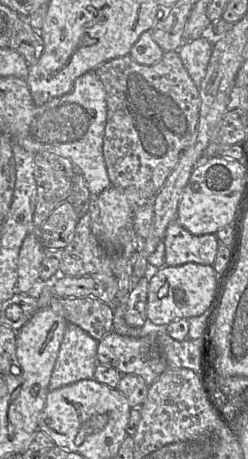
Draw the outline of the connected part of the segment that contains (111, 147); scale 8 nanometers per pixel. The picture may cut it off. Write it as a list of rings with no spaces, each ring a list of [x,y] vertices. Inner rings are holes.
[[[166,51],[155,65],[142,65],[129,55],[108,60],[94,70],[106,92],[107,121],[103,154],[111,186],[136,188],[153,196],[162,188],[183,153],[195,142],[201,98],[177,51]]]

